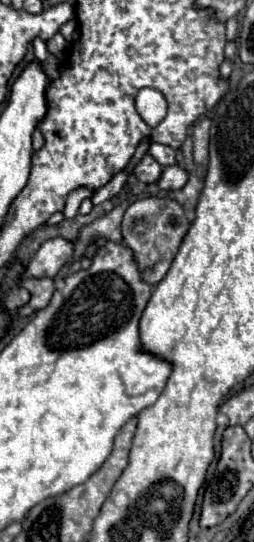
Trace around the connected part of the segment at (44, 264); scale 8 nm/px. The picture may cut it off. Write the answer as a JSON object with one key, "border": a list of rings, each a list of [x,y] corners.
{"border":[[[62,237],[48,239],[34,253],[24,275],[34,277],[34,279],[42,279],[42,277],[52,279],[60,271],[60,267],[70,259],[70,255],[72,255],[72,243],[70,241],[66,241]]]}

